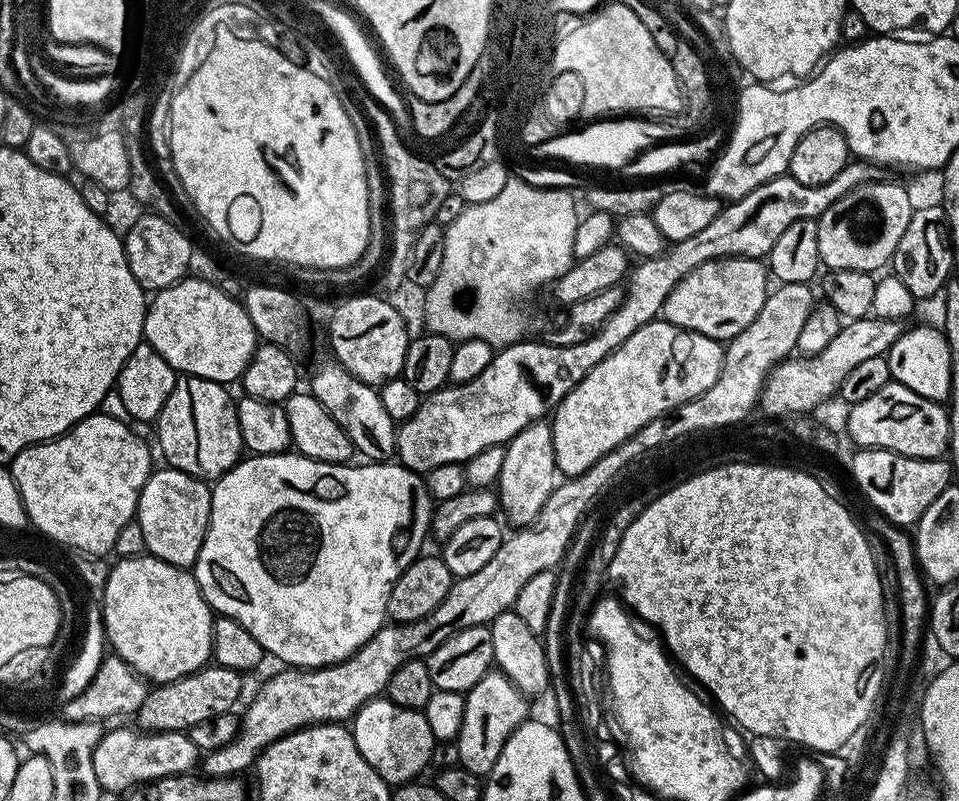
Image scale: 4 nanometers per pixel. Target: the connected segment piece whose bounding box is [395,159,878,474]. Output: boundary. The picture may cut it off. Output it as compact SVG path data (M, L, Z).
M853 159L822 186L802 186L802 182L785 174L750 190L750 194L741 200L725 203L714 222L698 230L698 234L675 241L665 247L660 256L641 259L637 263L640 265L637 268L635 265L626 277L624 301L597 332L586 338L586 342L554 346L547 342L535 344L532 338L528 338L518 344L509 344L493 355L490 366L486 366L474 382L452 384L431 393L410 418L399 421L395 459L411 472L426 474L434 470L434 466L464 464L474 458L474 454L482 454L482 450L490 446L507 444L518 430L530 426L535 420L545 419L558 407L562 398L566 398L566 394L570 394L570 390L574 390L578 382L582 382L582 378L602 362L602 358L618 350L634 330L657 319L663 313L670 290L674 290L686 274L708 260L720 260L723 256L767 257L786 226L794 226L794 222L799 220L816 220L830 210L838 198L860 184L877 179L877 176L877 165Z

